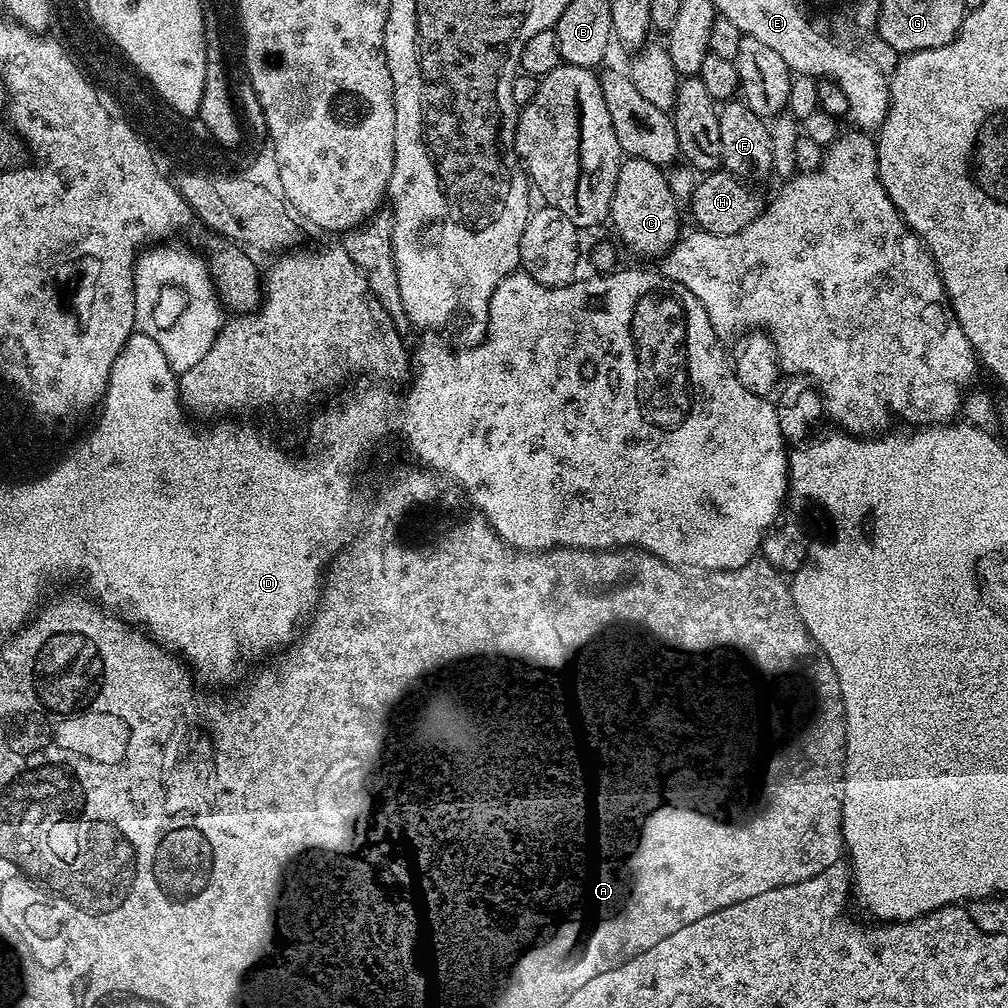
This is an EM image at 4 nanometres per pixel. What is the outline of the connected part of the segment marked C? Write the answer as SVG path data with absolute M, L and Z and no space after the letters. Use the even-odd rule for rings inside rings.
M625 159L618 170L610 224L616 227L620 240L636 256L662 258L681 239L680 208L676 195L670 190L665 169L654 162Z

